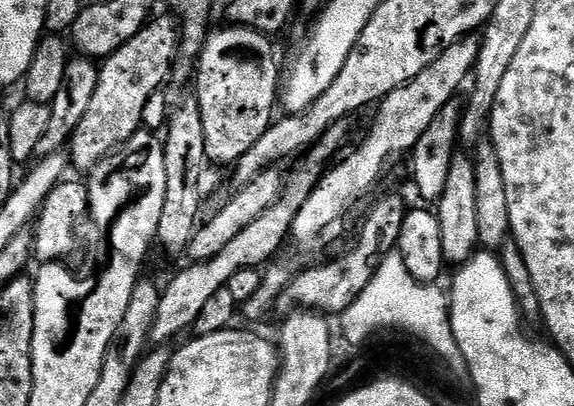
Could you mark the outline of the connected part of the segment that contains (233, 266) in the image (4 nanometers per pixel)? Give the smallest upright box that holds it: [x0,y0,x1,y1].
[150,122,346,344]

